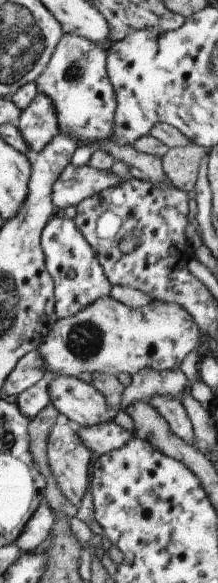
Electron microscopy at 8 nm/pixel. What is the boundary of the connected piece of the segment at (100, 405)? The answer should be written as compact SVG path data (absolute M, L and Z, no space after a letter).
M53 375L47 389L50 402L57 408L61 418L72 424L91 427L111 421L111 411L103 395L78 377Z

